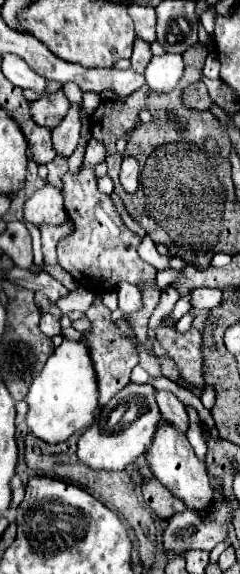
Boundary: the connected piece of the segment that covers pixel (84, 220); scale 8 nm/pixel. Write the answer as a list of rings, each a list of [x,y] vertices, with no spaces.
[[[90,140],[88,146],[86,146],[84,166],[80,168],[80,172],[76,176],[74,174],[66,174],[64,180],[62,180],[64,206],[66,206],[68,218],[74,222],[76,230],[72,232],[72,236],[66,236],[66,238],[62,238],[58,242],[58,246],[56,246],[56,250],[58,250],[58,264],[68,274],[72,274],[72,278],[80,286],[88,288],[94,294],[104,294],[106,290],[114,290],[120,282],[144,284],[146,286],[144,292],[142,292],[144,308],[140,312],[132,314],[130,326],[134,330],[136,342],[146,346],[146,348],[152,348],[150,342],[148,342],[148,336],[146,336],[146,328],[148,328],[148,318],[150,318],[150,314],[156,308],[156,302],[160,298],[160,292],[156,290],[156,284],[154,284],[156,270],[154,270],[154,266],[146,264],[138,256],[136,248],[140,244],[140,238],[124,228],[120,216],[116,214],[116,208],[114,208],[110,196],[102,194],[96,188],[96,174],[94,174],[92,168],[94,168],[94,164],[104,162],[104,156],[106,156],[104,146],[100,142],[96,142],[96,140]]]

